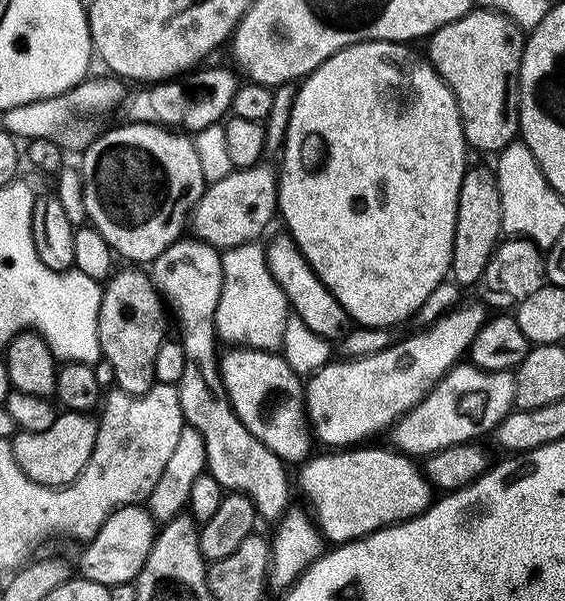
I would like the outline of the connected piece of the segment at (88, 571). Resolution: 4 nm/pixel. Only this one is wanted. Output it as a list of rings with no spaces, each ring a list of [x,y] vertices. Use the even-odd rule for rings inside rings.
[[[123,505],[121,509],[108,514],[106,523],[94,535],[91,541],[83,546],[80,553],[79,576],[85,581],[99,585],[121,585],[127,581],[135,582],[142,571],[146,555],[152,550],[154,540],[154,519],[147,508],[140,505]]]

